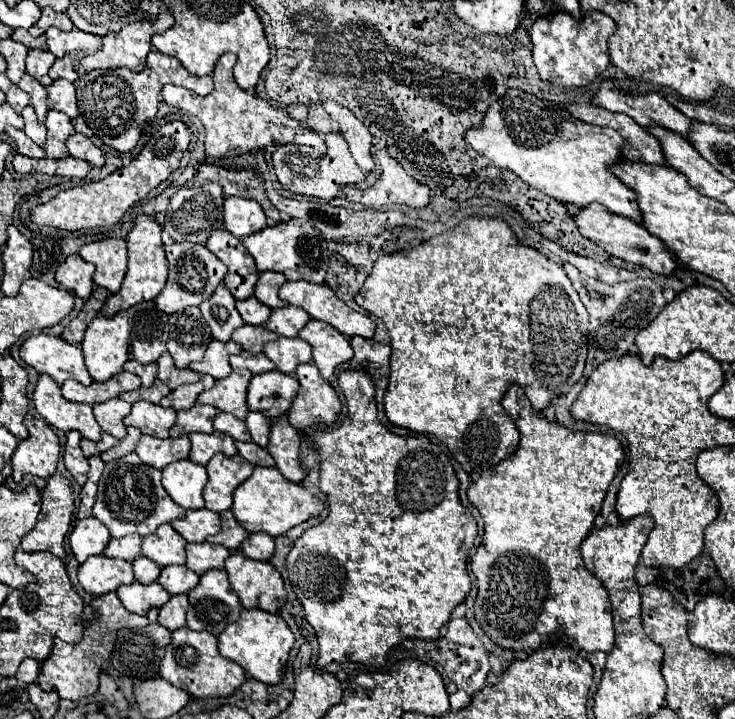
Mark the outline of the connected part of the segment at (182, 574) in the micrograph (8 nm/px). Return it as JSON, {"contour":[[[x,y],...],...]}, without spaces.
{"contour":[[[165,566],[157,580],[169,594],[189,592],[199,582],[199,576],[191,572],[187,566]]]}

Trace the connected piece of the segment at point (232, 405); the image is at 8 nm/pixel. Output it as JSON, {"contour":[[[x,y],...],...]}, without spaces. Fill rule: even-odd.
{"contour":[[[233,370],[227,378],[221,378],[215,382],[211,390],[205,390],[199,394],[197,404],[209,404],[215,406],[221,412],[229,412],[241,420],[247,418],[247,386],[251,380],[251,372],[247,370]]]}

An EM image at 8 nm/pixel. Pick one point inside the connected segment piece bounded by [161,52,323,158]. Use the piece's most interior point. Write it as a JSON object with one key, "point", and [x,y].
{"point":[236,121]}

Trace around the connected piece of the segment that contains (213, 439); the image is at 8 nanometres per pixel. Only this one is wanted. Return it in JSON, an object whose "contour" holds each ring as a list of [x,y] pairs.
{"contour":[[[211,432],[211,434],[191,434],[191,460],[195,460],[195,464],[205,466],[217,452],[223,452],[225,456],[233,456],[237,454],[235,442],[231,436],[227,434],[219,434],[219,432]]]}

